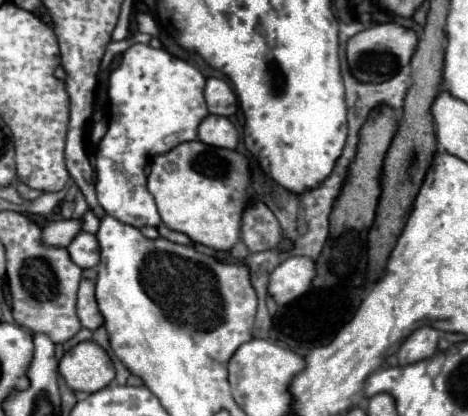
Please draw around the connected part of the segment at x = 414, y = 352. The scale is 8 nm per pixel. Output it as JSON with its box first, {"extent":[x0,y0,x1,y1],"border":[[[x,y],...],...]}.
{"extent":[397,327,439,365],"border":[[[419,327],[415,333],[403,341],[401,349],[397,351],[399,365],[411,365],[417,361],[423,361],[427,357],[433,357],[437,351],[439,343],[439,333],[433,327]]]}

